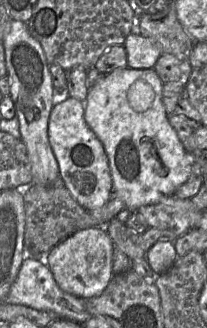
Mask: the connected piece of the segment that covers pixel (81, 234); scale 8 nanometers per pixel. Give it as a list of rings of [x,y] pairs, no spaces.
[[[90,227],[79,230],[48,252],[47,266],[64,292],[82,299],[96,297],[102,294],[114,276],[113,248],[113,241],[103,228]]]

